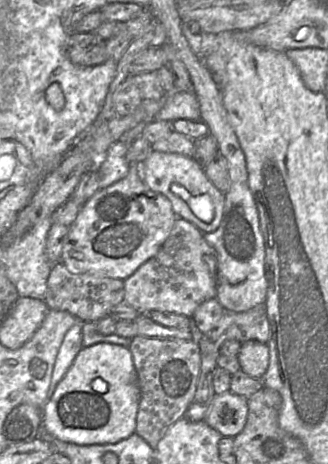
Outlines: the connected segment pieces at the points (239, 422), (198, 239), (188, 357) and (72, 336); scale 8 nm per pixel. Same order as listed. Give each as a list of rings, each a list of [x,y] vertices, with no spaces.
[[[228,390],[214,395],[203,421],[222,437],[234,438],[243,430],[247,413],[248,400]]]
[[[176,217],[174,226],[156,255],[142,264],[124,282],[124,302],[139,313],[162,311],[192,318],[195,309],[203,302],[216,298],[217,254],[205,241],[203,233],[191,222]]]
[[[137,335],[131,339],[128,349],[140,391],[135,433],[155,447],[167,430],[185,415],[193,399],[201,365],[199,345],[193,339],[157,339]]]
[[[79,322],[73,325],[66,332],[63,338],[63,341],[58,350],[53,365],[51,380],[50,380],[49,389],[46,397],[47,401],[51,398],[57,384],[64,377],[67,370],[71,366],[73,360],[75,359],[76,355],[82,348],[81,329],[82,329],[82,323]]]

